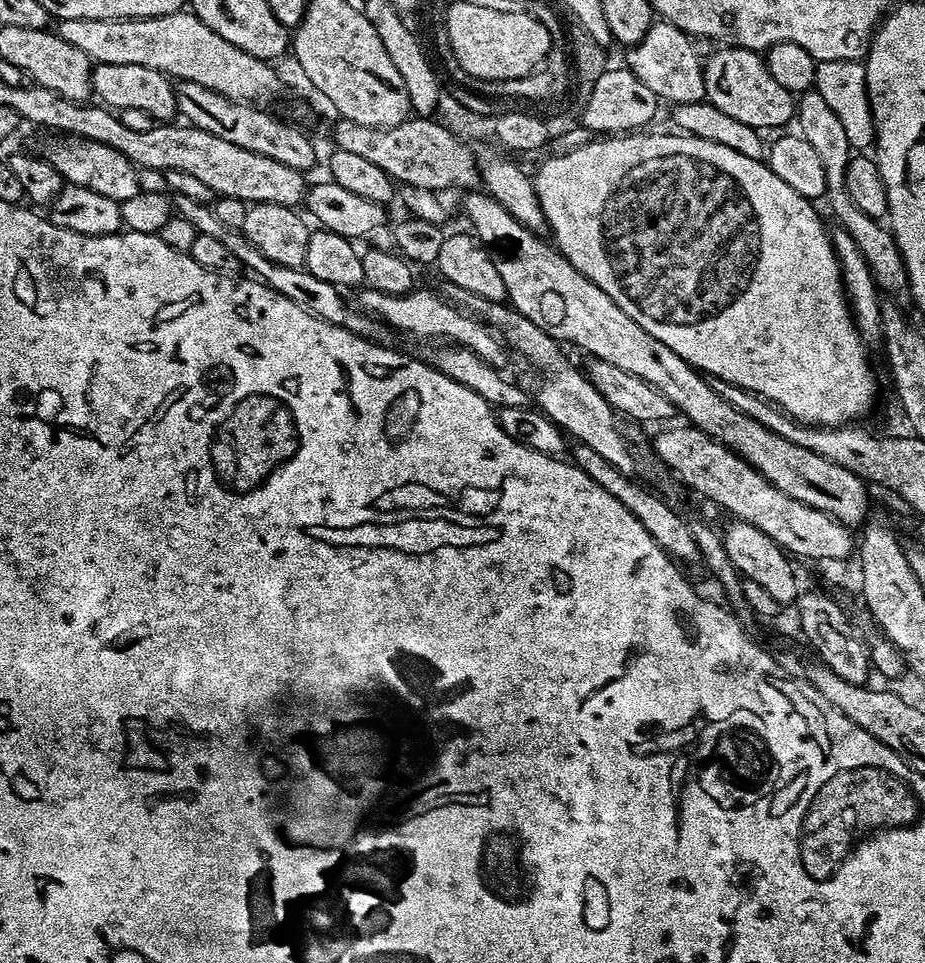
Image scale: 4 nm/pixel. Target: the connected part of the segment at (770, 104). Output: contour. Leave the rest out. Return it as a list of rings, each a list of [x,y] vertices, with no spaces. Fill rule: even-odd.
[[[721,47],[712,57],[703,61],[704,94],[707,103],[718,106],[722,114],[730,114],[738,122],[757,130],[780,128],[793,123],[798,107],[793,93],[788,92],[770,74],[765,57],[749,48]]]

